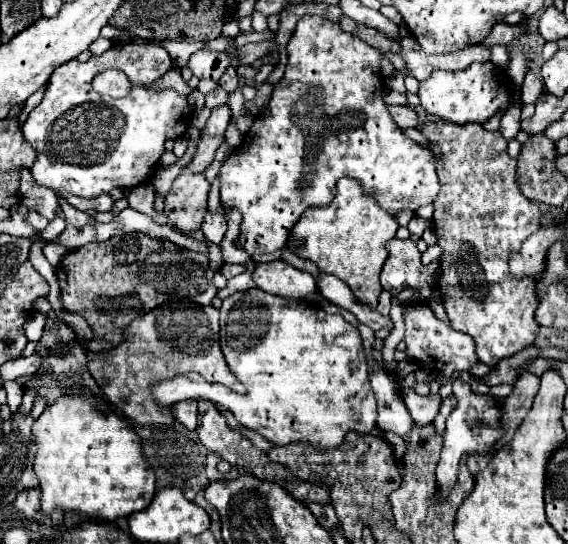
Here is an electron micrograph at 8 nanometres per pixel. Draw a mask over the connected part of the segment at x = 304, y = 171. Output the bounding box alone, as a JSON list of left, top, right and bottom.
[219,17,439,255]

